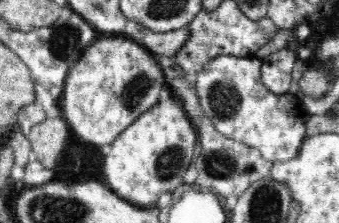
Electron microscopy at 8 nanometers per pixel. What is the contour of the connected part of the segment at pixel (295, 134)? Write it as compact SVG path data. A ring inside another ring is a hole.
M221 54L203 64L201 71L195 75L195 88L199 94L199 102L203 112L211 118L213 126L225 134L225 137L237 140L258 149L268 161L283 163L291 161L297 155L306 135L305 120L308 111L299 98L289 92L276 94L269 91L261 79L261 58L233 57L231 54Z

